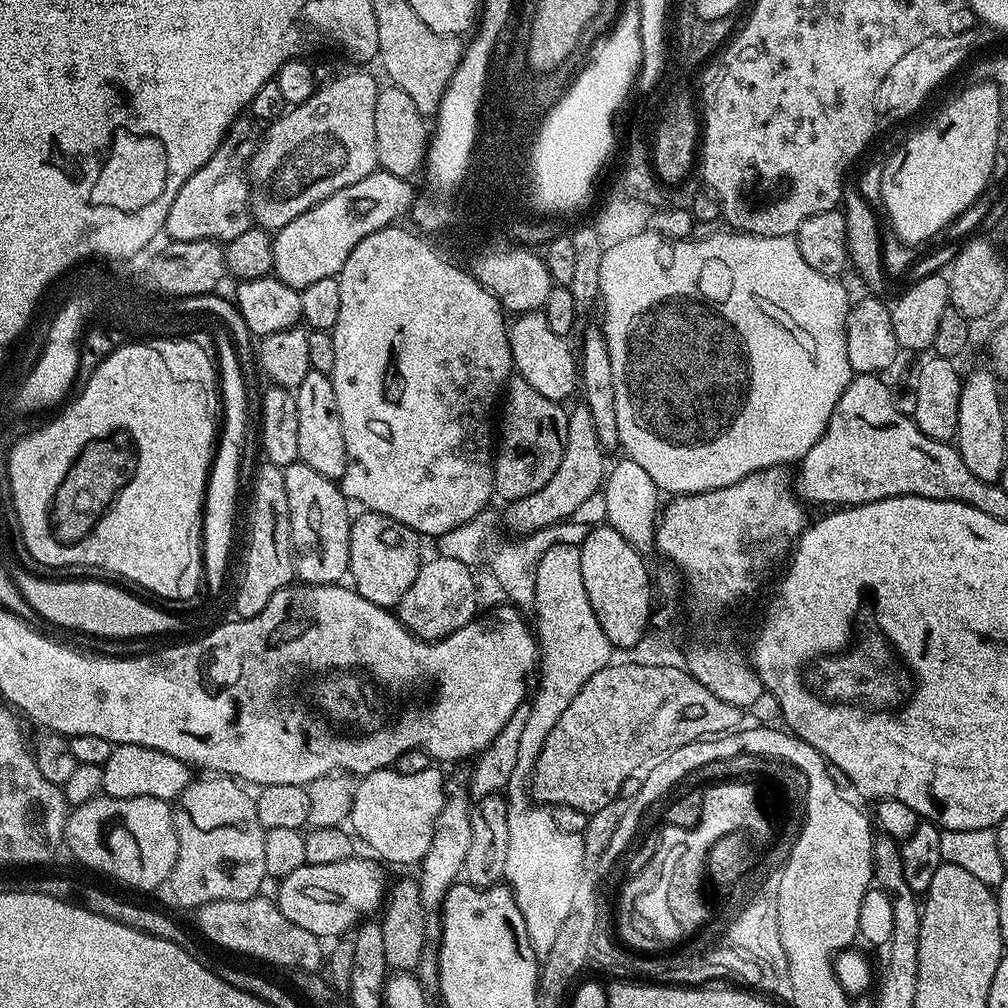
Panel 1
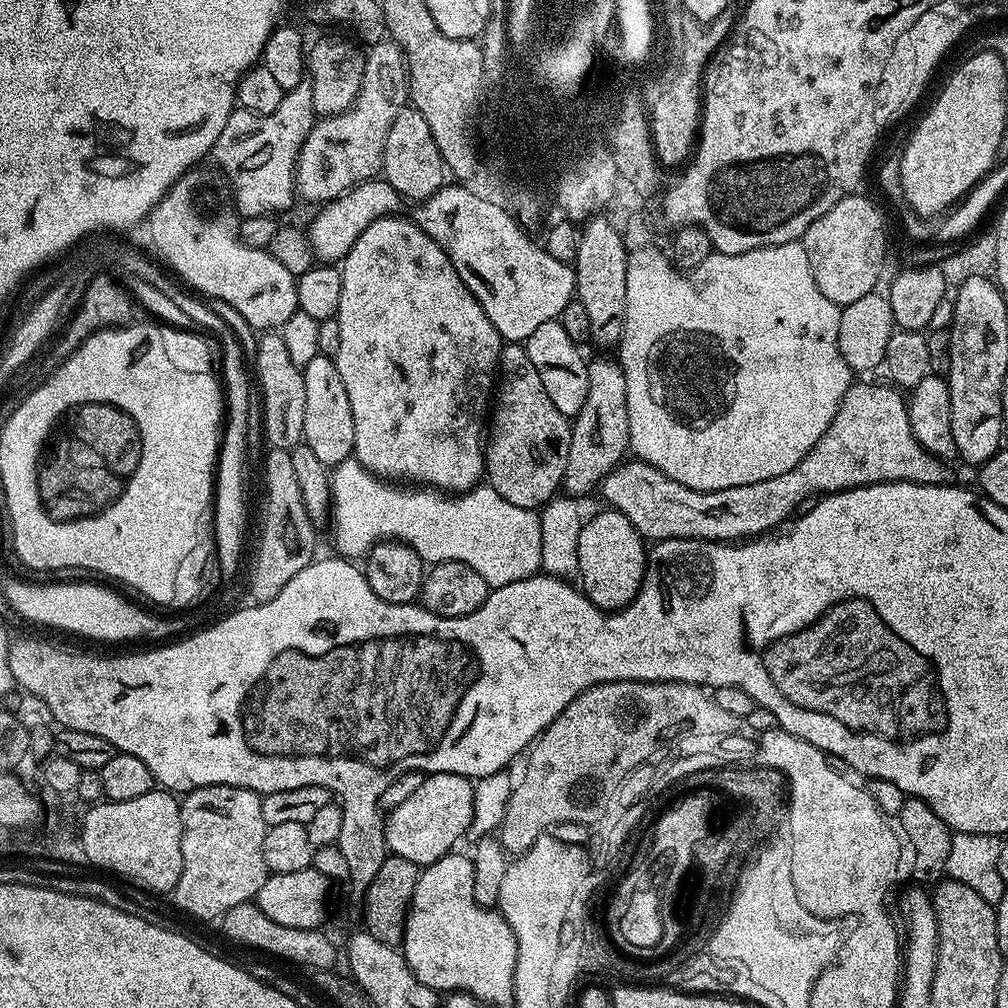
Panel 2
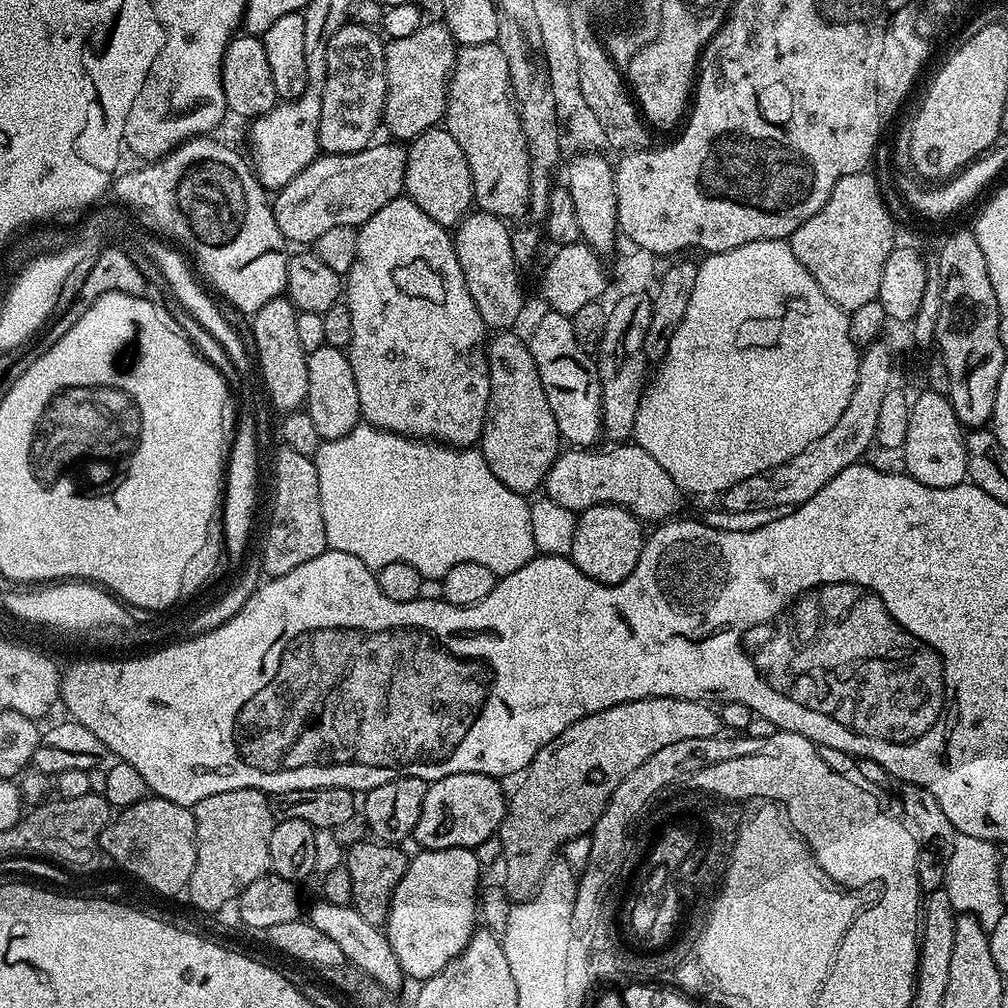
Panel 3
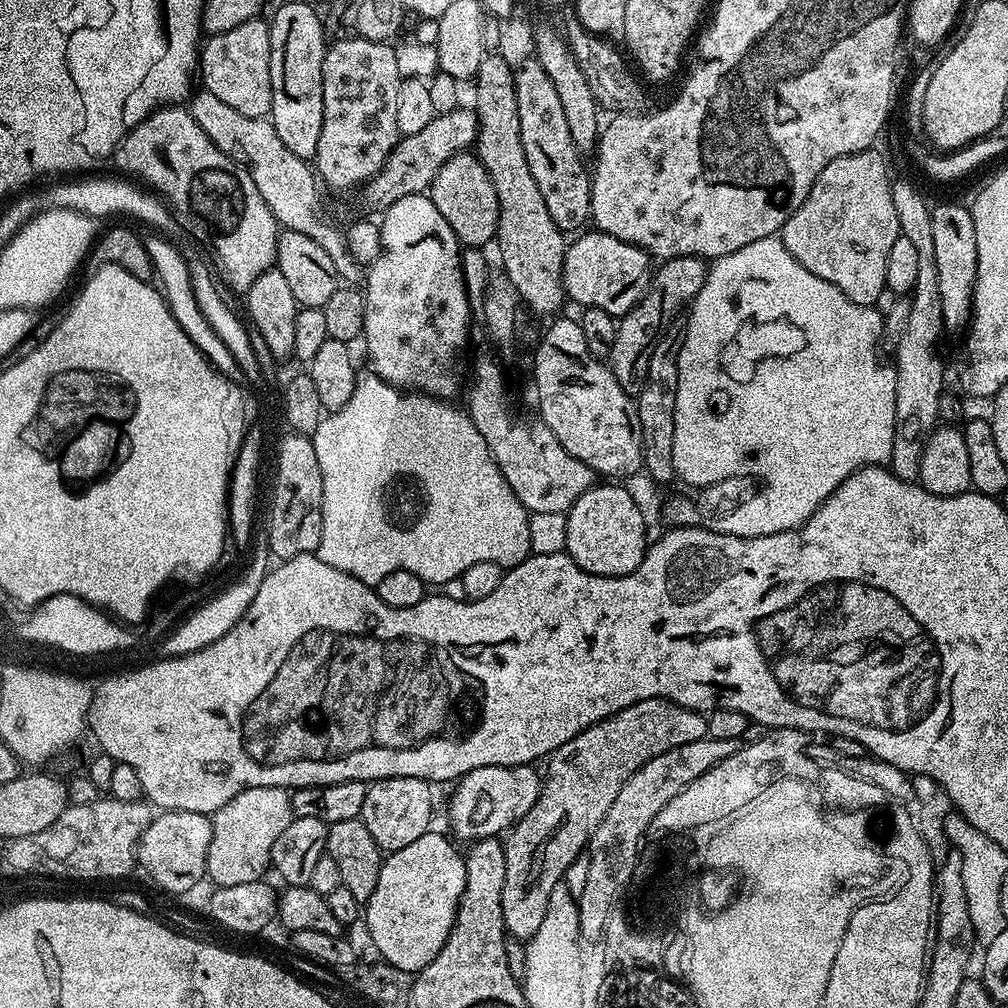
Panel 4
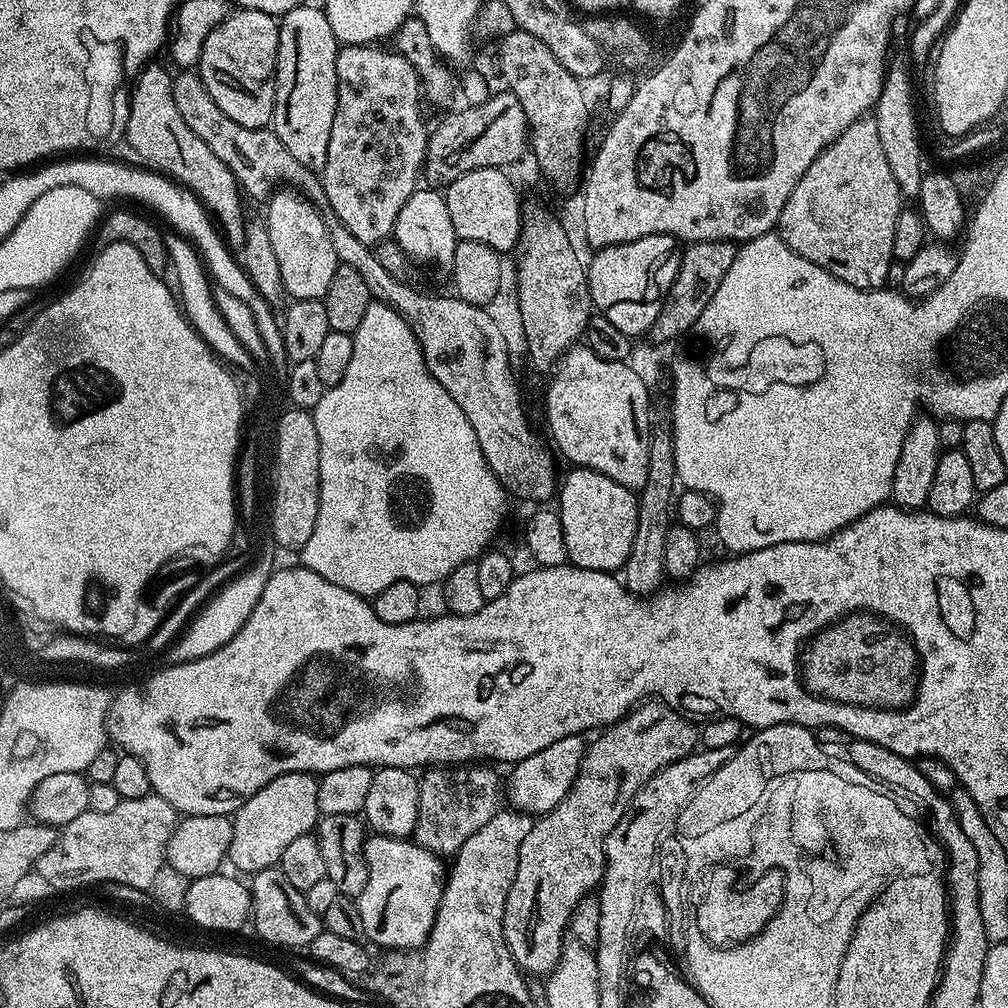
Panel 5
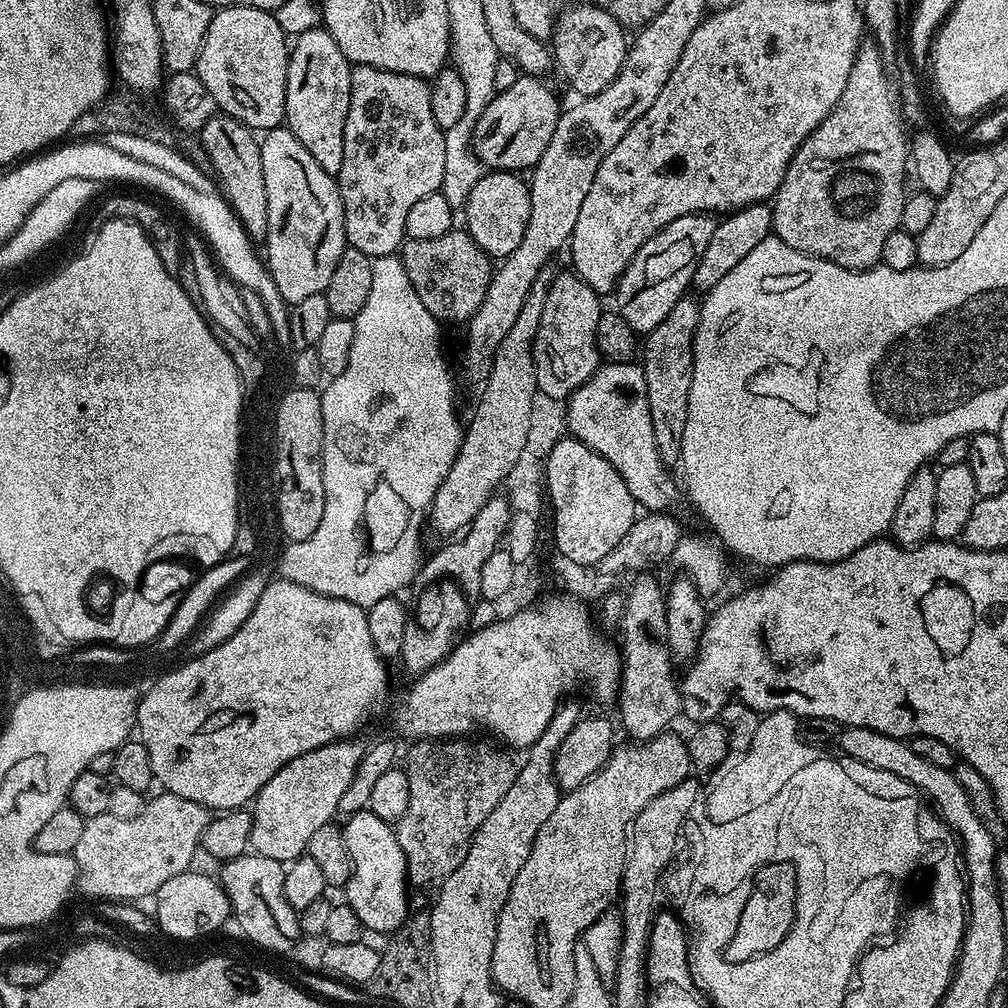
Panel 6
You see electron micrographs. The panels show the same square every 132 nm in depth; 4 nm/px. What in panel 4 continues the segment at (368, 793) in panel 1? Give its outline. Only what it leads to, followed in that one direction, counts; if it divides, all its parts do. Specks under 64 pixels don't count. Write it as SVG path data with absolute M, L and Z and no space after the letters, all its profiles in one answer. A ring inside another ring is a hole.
M515 764L509 768L482 766L461 776L455 781L453 788L456 789L448 804L448 824L453 832L451 835L461 836L467 842L475 842L507 833L517 820L528 813L530 806L538 802L542 776L534 769L532 764Z

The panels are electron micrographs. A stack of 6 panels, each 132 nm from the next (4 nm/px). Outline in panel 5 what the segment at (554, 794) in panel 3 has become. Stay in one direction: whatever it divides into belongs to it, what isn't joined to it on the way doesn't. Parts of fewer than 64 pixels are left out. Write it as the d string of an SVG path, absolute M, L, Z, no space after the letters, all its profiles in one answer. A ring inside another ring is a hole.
M644 702L632 709L624 719L619 720L616 724L609 724L607 728L599 733L600 736L596 741L589 743L584 750L582 758L582 766L578 770L578 778L574 782L574 786L566 794L566 798L562 802L558 802L558 806L554 806L554 810L544 813L533 823L530 834L526 834L526 838L522 838L522 846L518 854L518 870L514 874L514 882L510 886L510 894L506 898L506 906L504 907L504 941L510 950L510 954L514 958L514 962L520 967L521 972L528 976L547 977L549 972L556 969L556 963L560 957L560 951L564 949L566 943L566 933L569 931L572 923L572 915L578 906L578 902L582 902L582 898L586 895L595 893L600 887L600 880L604 876L604 843L610 834L610 830L614 830L614 826L618 826L618 822L627 812L628 807L632 804L632 799L638 794L638 790L648 781L654 774L658 774L658 770L662 770L666 766L670 766L670 762L678 762L678 758L688 756L691 752L697 751L698 748L698 728L691 719L684 713L676 711L663 702Z

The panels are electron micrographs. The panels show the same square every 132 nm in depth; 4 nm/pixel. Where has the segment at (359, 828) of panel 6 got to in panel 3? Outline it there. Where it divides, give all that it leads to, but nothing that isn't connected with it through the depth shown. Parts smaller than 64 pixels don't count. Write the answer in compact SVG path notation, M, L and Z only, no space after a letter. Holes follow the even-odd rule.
M447 848L446 850L434 850L433 852L420 850L417 851L417 853L417 856L413 855L411 859L409 859L406 872L402 874L402 878L398 882L398 886L392 895L390 910L388 911L388 918L386 921L386 935L390 942L390 946L394 950L394 958L398 958L398 962L402 966L405 977L412 979L413 976L416 982L423 982L434 974L438 974L438 970L445 968L458 954L462 954L462 950L470 942L472 933L476 931L478 927L478 887L476 888L476 883L480 880L482 867L475 858L475 854L471 848Z

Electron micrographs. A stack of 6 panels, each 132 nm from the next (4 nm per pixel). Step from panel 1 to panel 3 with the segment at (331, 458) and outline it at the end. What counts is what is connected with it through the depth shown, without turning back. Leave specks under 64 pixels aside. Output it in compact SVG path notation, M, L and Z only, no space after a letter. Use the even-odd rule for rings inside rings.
M323 344L318 350L308 353L308 398L306 410L318 429L321 441L337 440L348 436L361 423L358 402L358 382L354 382L354 370L343 348Z

